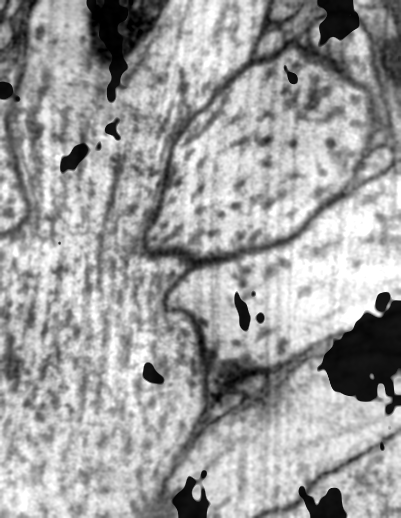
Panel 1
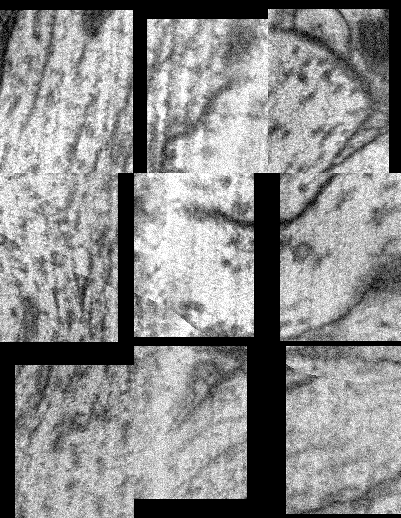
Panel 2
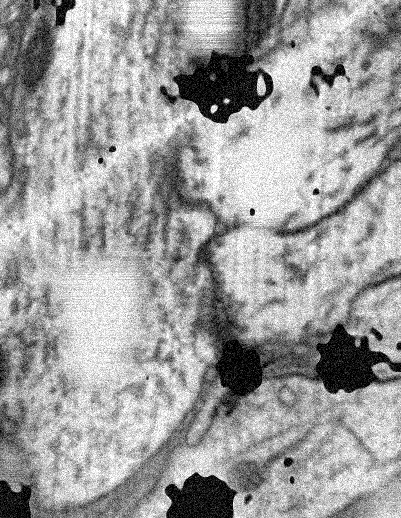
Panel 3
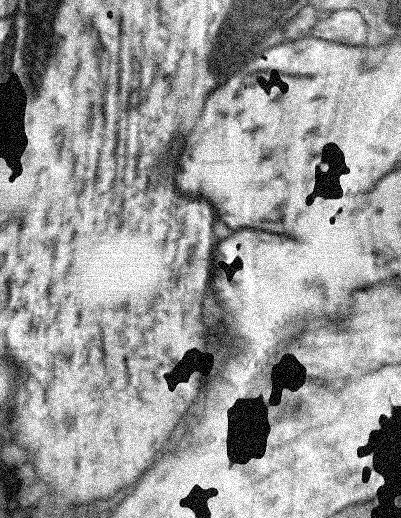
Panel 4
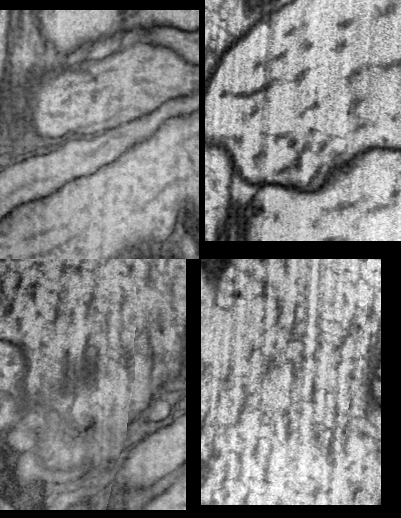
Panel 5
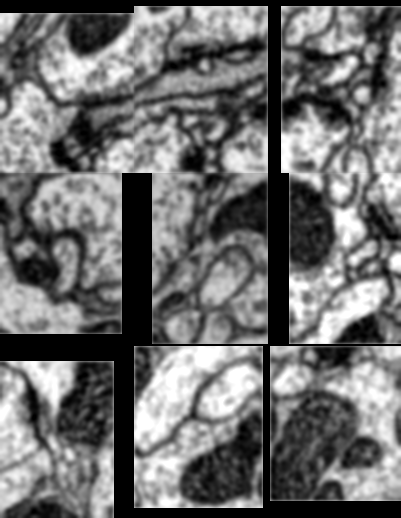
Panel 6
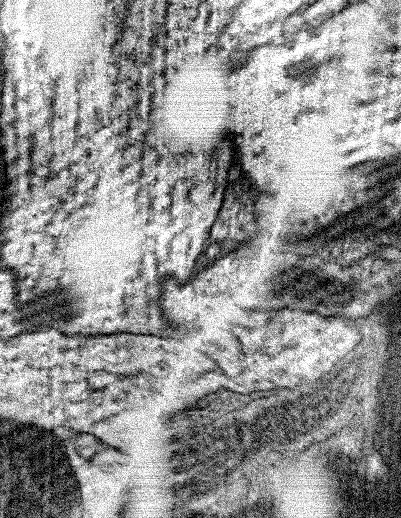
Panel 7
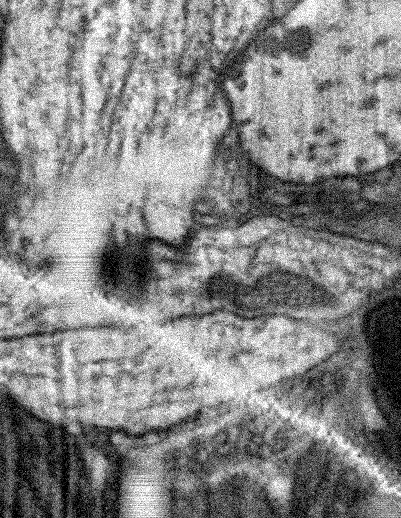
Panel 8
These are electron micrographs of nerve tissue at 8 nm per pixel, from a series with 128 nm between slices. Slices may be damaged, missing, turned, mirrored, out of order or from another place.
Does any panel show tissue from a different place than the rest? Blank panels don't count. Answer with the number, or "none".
6

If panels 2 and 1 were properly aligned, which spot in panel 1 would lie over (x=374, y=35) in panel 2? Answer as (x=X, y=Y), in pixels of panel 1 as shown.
(x=388, y=22)

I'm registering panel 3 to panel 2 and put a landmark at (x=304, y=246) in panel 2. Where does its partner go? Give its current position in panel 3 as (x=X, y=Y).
(x=311, y=259)

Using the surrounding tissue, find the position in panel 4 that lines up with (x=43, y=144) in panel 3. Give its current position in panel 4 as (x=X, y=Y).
(x=43, y=156)

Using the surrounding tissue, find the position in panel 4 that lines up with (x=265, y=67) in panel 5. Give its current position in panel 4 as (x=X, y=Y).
(x=248, y=106)

